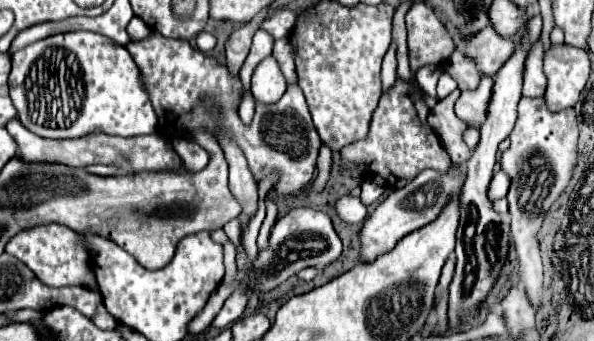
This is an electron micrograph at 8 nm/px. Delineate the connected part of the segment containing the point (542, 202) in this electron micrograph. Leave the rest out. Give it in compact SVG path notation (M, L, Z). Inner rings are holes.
M522 97L518 103L518 121L510 133L510 147L502 153L502 171L510 177L508 207L512 215L512 239L520 259L518 279L524 285L532 305L542 297L542 261L538 249L538 231L550 205L568 187L578 157L578 121L574 109L552 113L544 97Z

